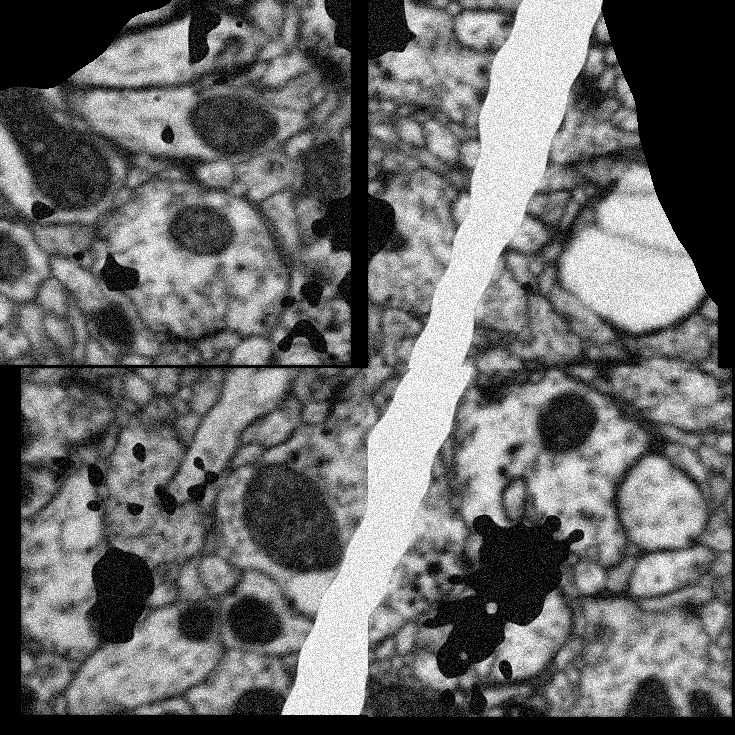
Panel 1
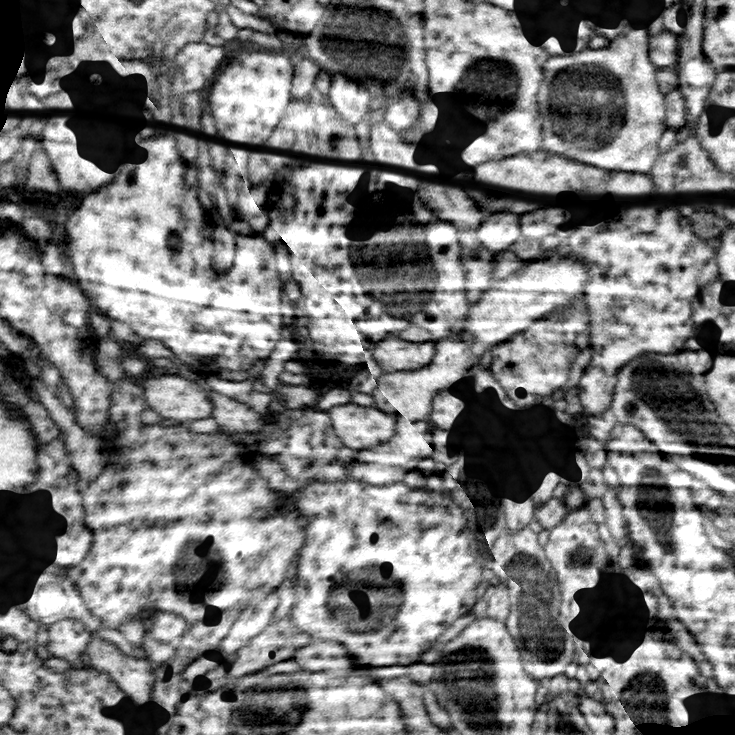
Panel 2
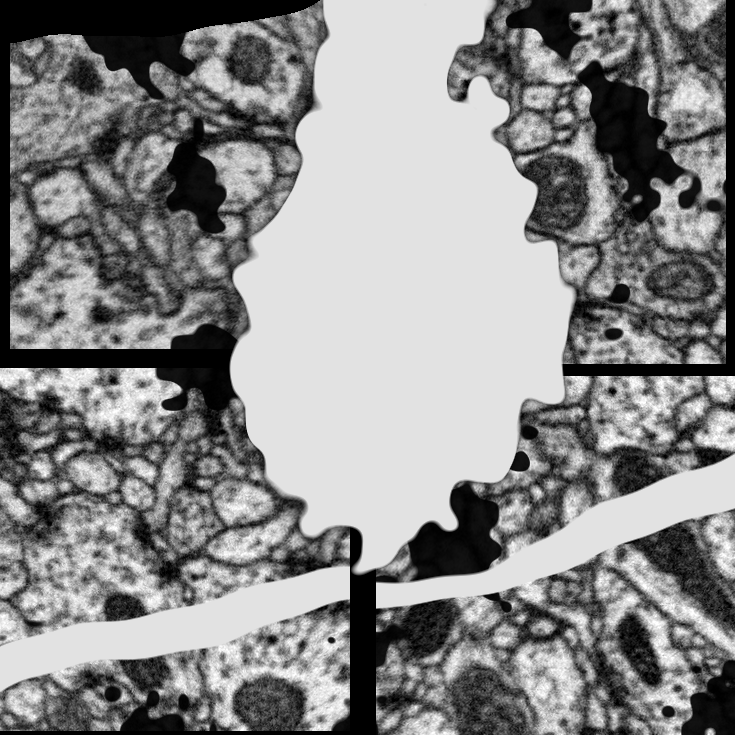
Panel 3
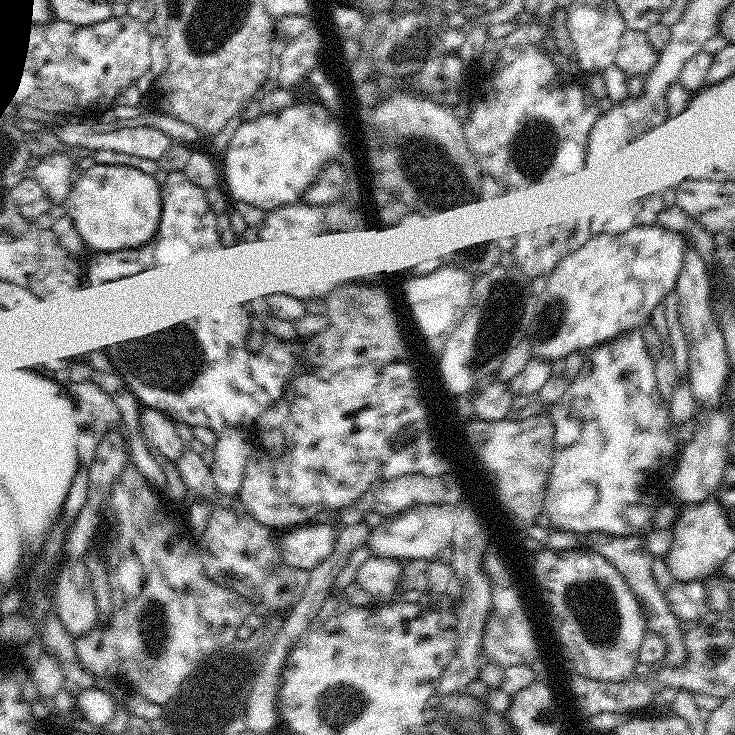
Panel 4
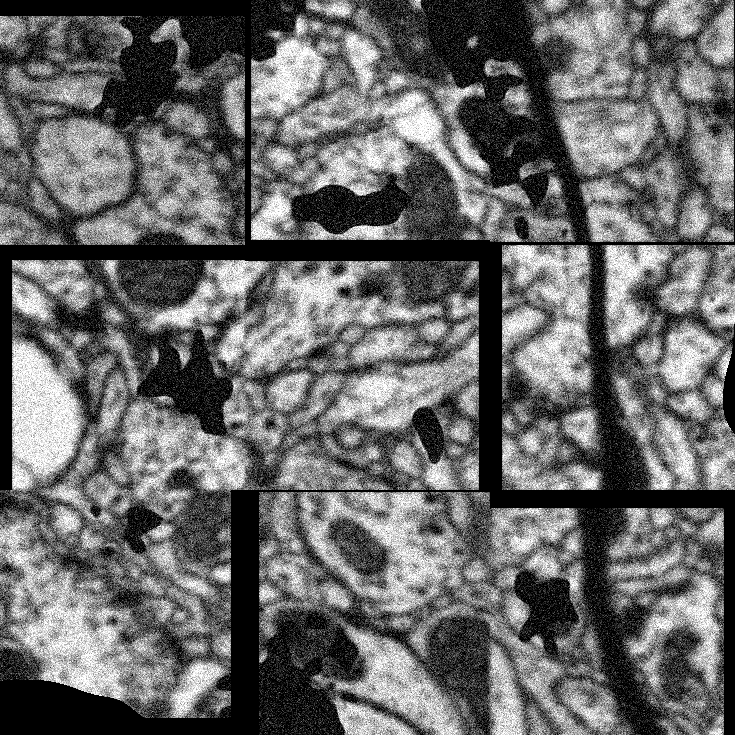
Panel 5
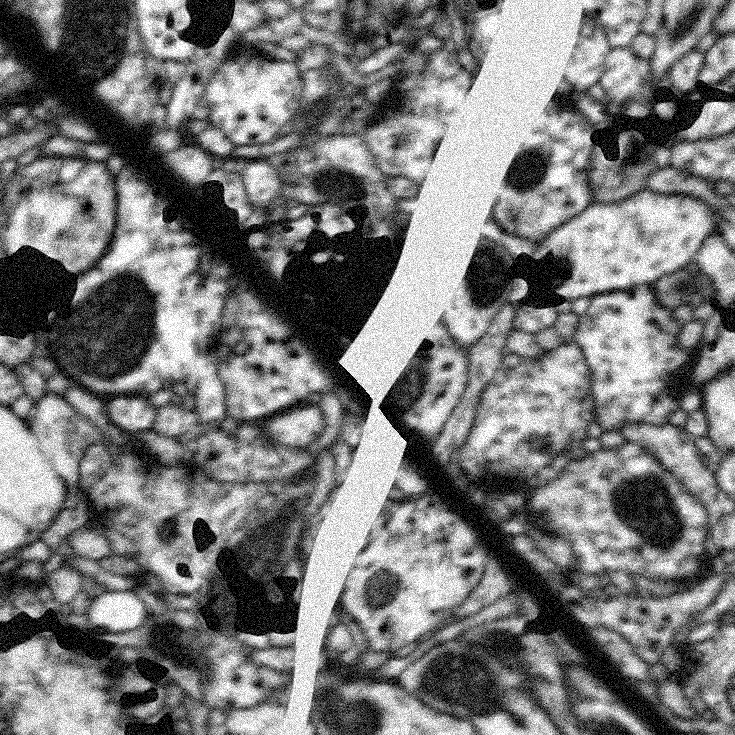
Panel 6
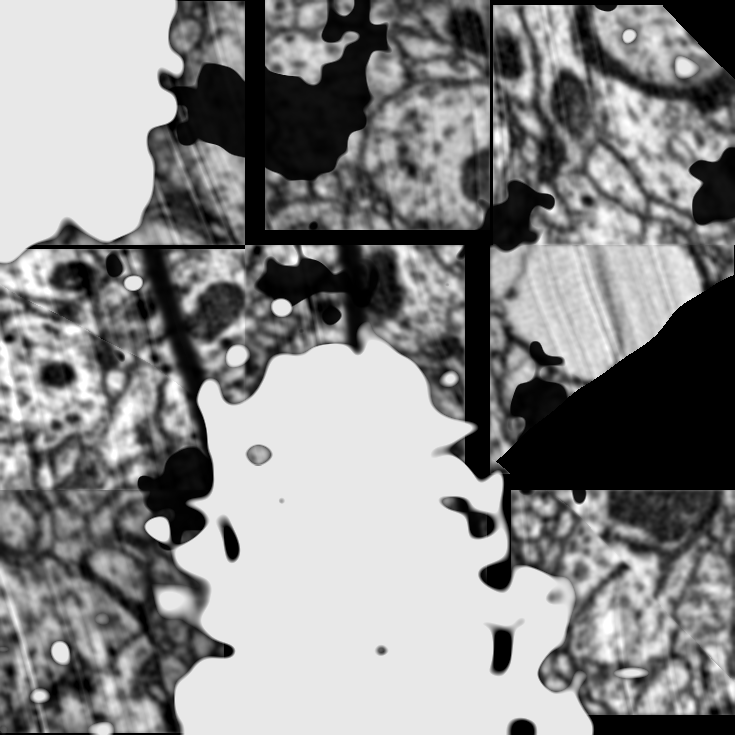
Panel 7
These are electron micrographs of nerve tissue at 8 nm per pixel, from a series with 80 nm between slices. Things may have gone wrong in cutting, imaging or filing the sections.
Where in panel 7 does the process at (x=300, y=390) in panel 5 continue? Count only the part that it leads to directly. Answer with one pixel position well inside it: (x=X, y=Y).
(x=110, y=565)

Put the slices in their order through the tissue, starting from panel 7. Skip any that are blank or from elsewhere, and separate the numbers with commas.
7, 6, 4, 5, 1, 2, 3

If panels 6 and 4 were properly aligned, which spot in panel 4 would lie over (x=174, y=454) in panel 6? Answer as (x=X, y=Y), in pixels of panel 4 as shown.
(x=181, y=512)

